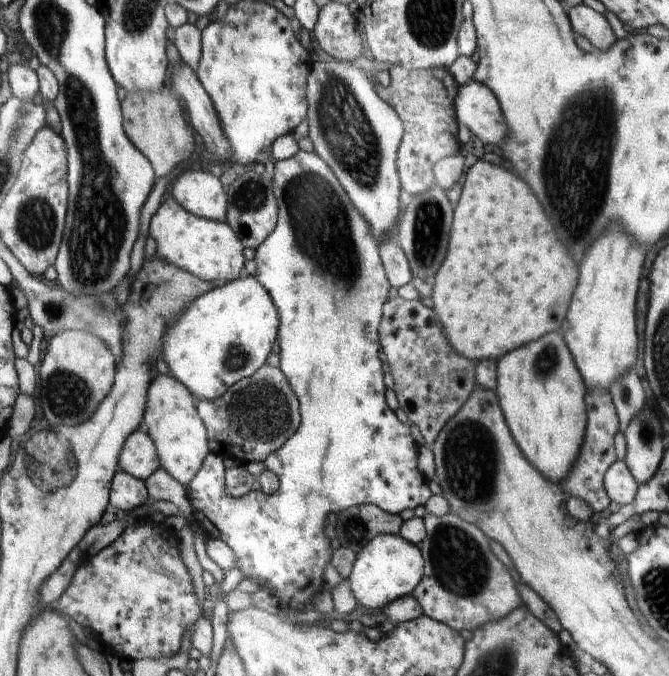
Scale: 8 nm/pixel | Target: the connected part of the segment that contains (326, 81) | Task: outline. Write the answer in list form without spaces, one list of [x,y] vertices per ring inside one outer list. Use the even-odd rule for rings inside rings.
[[[323,56],[321,61],[313,63],[307,78],[307,117],[305,119],[308,120],[308,136],[314,145],[314,152],[334,170],[334,174],[350,194],[349,200],[352,200],[354,208],[368,222],[372,238],[380,246],[382,244],[378,241],[380,237],[386,239],[394,236],[403,209],[399,201],[401,186],[396,172],[396,160],[404,127],[394,108],[378,96],[374,86],[375,82],[366,72],[364,65],[338,62]]]

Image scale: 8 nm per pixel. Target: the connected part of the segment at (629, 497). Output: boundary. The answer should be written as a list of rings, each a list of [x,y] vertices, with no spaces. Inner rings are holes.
[[[617,460],[610,465],[603,478],[603,483],[610,500],[621,505],[634,502],[639,484],[634,480],[624,460]]]

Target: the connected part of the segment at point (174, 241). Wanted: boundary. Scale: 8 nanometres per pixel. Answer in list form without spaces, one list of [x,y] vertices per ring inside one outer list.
[[[172,196],[156,209],[148,224],[147,234],[156,240],[156,254],[192,276],[222,284],[232,282],[244,274],[244,246],[227,222],[214,222],[190,214]]]

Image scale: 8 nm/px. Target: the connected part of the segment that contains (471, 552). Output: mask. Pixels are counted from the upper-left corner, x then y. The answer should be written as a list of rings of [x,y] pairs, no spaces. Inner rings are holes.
[[[452,512],[438,517],[427,513],[423,521],[427,534],[421,544],[417,544],[417,546],[422,553],[424,576],[412,592],[412,596],[418,606],[422,607],[424,615],[435,621],[443,622],[460,633],[461,630],[476,630],[478,626],[482,626],[486,622],[496,622],[523,604],[523,600],[516,590],[516,581],[508,572],[509,568],[496,558],[490,549],[489,538],[478,526],[458,518],[458,515],[454,515]]]

